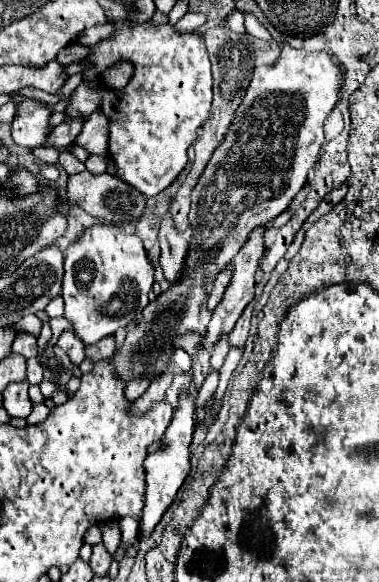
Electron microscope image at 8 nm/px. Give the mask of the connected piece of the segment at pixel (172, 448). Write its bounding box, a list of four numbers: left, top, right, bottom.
[140,395,196,537]

